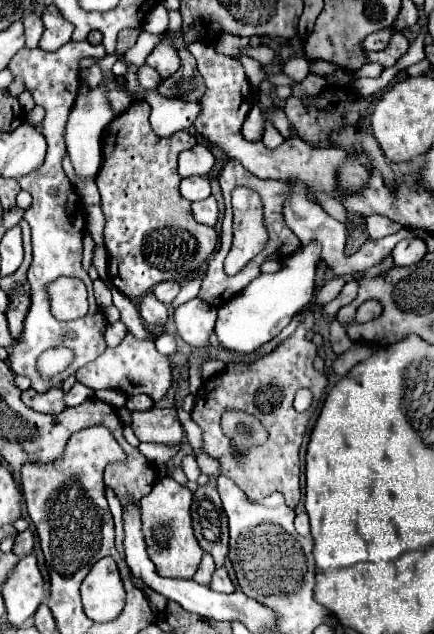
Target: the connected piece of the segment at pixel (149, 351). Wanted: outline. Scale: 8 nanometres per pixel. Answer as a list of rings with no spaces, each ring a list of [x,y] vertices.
[[[127,334],[123,338],[123,342],[115,348],[107,348],[105,354],[101,354],[101,358],[89,362],[87,366],[83,366],[81,370],[77,370],[75,374],[77,382],[93,388],[93,390],[101,390],[101,388],[117,388],[127,396],[133,394],[147,394],[151,396],[155,402],[159,402],[165,392],[171,386],[171,360],[163,354],[159,354],[155,350],[153,342],[141,342],[135,340],[131,334]]]

